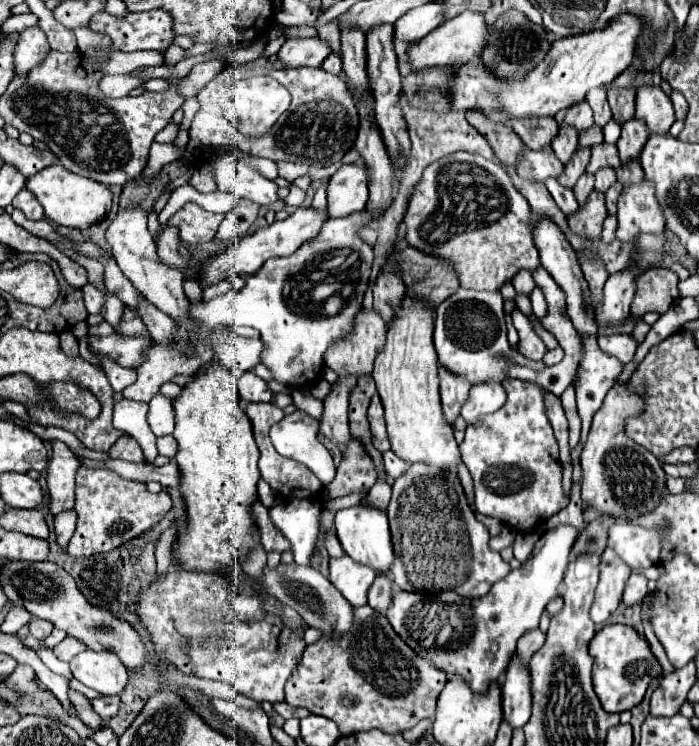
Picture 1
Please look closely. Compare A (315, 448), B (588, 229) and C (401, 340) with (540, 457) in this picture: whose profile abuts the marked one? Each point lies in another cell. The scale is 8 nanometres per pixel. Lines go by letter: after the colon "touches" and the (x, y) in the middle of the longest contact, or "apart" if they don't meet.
A: apart
B: apart
C: touches (459, 452)

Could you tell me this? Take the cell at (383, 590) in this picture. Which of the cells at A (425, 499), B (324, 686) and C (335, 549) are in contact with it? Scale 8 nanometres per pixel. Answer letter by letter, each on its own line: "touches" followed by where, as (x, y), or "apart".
A: touches (392, 579)
B: touches (376, 610)
C: apart

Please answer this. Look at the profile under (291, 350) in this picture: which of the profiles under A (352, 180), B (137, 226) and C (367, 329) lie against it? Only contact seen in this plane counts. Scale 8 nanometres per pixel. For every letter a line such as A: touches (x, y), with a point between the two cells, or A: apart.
A: touches (346, 215)
B: touches (189, 310)
C: touches (343, 339)

